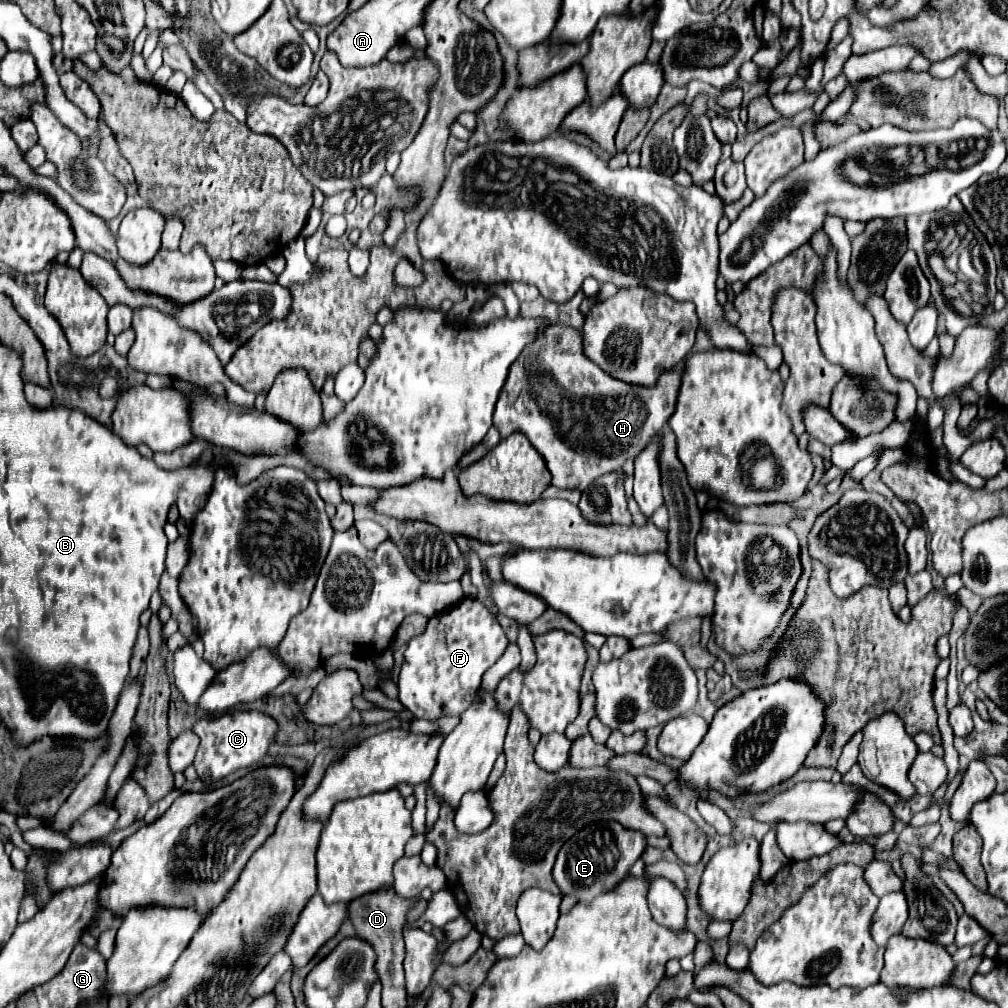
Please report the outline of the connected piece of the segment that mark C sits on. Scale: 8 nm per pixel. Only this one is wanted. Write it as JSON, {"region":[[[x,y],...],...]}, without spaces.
{"region":[[[236,710],[236,712],[226,712],[222,716],[216,716],[216,718],[202,718],[194,724],[192,730],[200,736],[200,748],[196,752],[194,768],[200,780],[210,784],[228,776],[230,772],[236,772],[240,768],[250,768],[252,764],[260,762],[266,756],[268,746],[276,736],[278,724],[262,712]]]}

